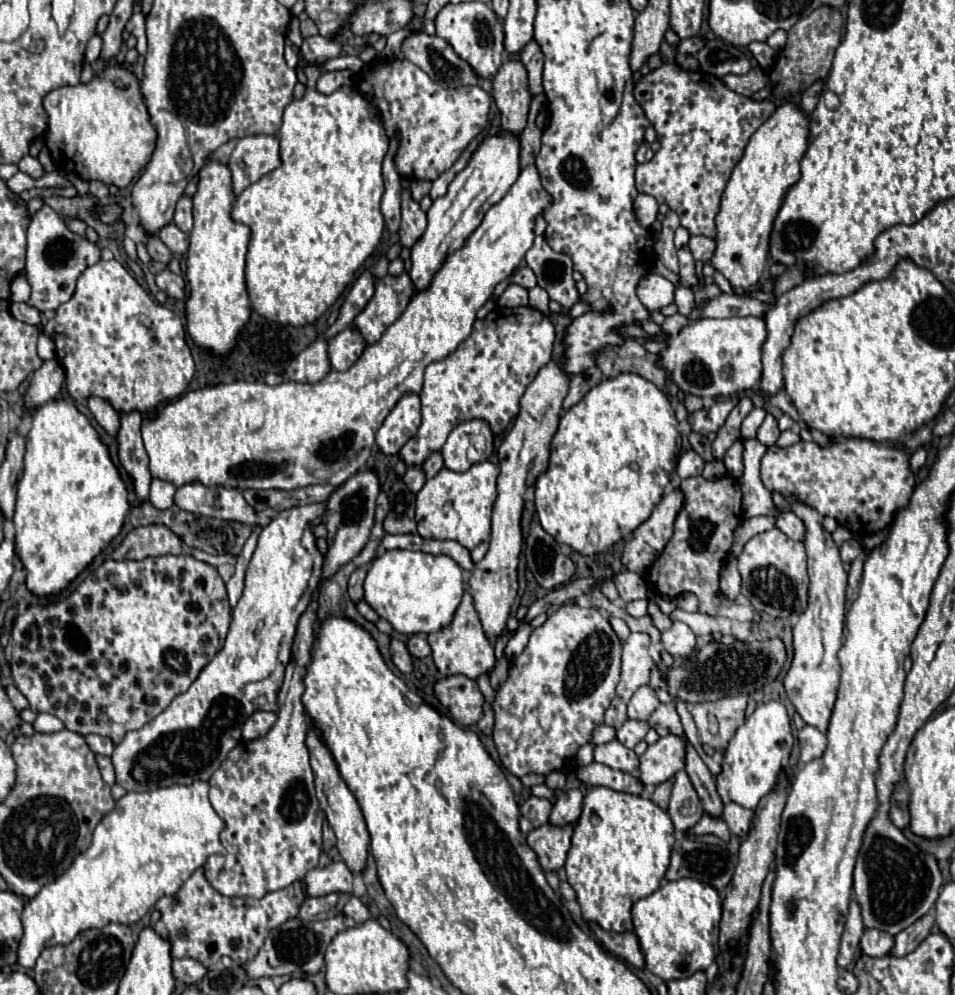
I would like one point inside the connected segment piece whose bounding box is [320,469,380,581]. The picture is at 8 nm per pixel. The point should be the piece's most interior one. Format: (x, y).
(349, 516)

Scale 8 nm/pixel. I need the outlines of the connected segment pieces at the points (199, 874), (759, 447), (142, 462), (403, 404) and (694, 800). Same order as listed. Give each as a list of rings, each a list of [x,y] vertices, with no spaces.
[[[204,867],[196,869],[178,893],[170,897],[160,897],[156,901],[156,909],[162,913],[160,921],[152,927],[162,939],[170,941],[172,959],[192,957],[212,969],[222,955],[228,955],[238,965],[252,961],[258,949],[264,945],[270,929],[282,925],[284,921],[298,915],[302,901],[306,899],[306,891],[302,883],[296,881],[286,889],[264,895],[262,899],[254,897],[224,897],[220,895],[204,877]]]
[[[740,439],[744,445],[744,475],[740,479],[742,489],[742,507],[744,517],[758,515],[776,515],[778,509],[772,503],[772,493],[760,481],[760,459],[766,453],[766,447],[758,439]]]
[[[138,411],[120,415],[118,457],[122,467],[128,471],[128,475],[134,481],[134,495],[136,495],[134,505],[148,501],[148,489],[152,481],[148,471],[148,455],[140,437],[140,423],[142,423],[142,415]]]
[[[404,395],[388,413],[382,427],[376,431],[376,445],[386,455],[396,455],[400,447],[412,439],[420,427],[420,395]]]
[[[678,771],[674,775],[674,789],[672,789],[672,797],[670,797],[668,815],[670,815],[676,831],[688,831],[704,815],[702,803],[684,771]]]

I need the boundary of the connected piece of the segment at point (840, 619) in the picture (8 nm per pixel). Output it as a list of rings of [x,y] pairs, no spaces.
[[[792,503],[792,511],[804,521],[806,525],[806,553],[808,553],[808,575],[810,575],[810,589],[808,589],[808,607],[800,615],[798,623],[794,625],[794,659],[784,679],[786,693],[800,713],[800,717],[816,727],[820,733],[826,733],[836,693],[840,681],[840,663],[838,651],[844,643],[844,611],[846,611],[846,583],[848,575],[842,567],[838,547],[834,545],[828,531],[822,531],[822,517],[804,503]]]

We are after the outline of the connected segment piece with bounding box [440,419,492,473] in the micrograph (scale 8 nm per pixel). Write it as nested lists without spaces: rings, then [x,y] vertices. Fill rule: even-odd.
[[[474,419],[474,421],[468,421],[468,423],[462,423],[462,425],[454,427],[452,433],[448,435],[444,447],[440,449],[446,469],[454,469],[456,473],[462,473],[462,471],[470,469],[472,463],[466,459],[466,449],[468,449],[468,437],[472,433],[480,433],[480,435],[486,437],[488,443],[492,443],[492,431],[490,431],[486,421]]]

